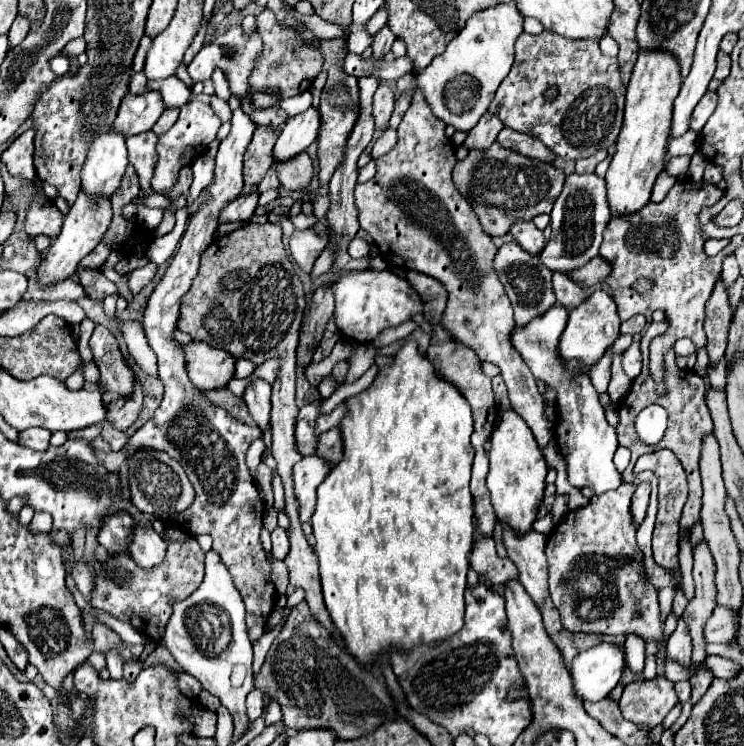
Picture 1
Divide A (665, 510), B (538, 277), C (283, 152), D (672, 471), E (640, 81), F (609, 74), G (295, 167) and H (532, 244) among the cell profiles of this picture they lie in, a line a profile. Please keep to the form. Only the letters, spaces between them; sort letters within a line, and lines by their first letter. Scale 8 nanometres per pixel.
A D
B
C
E
F
G
H

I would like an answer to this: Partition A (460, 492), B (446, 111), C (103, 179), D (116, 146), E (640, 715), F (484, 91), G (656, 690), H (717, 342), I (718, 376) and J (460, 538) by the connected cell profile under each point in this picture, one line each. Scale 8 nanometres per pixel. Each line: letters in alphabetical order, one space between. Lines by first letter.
A J
B F
C D
E G
H
I

